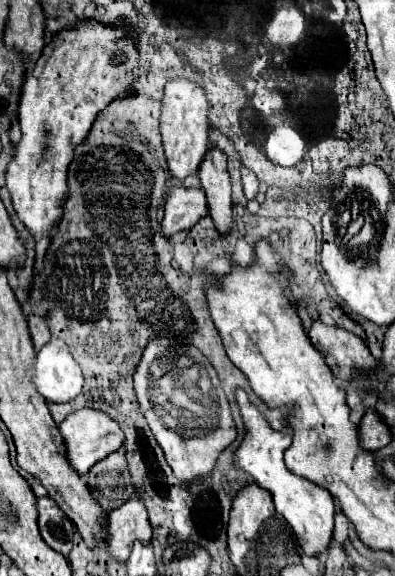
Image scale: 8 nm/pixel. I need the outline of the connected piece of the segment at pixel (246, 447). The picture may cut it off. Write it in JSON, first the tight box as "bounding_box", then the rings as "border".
{"bounding_box":[234,390,336,556],"border":[[[238,390],[236,398],[242,418],[246,422],[246,436],[238,446],[238,450],[234,452],[234,464],[242,468],[246,474],[250,474],[258,486],[266,488],[274,496],[276,510],[292,526],[302,550],[308,552],[308,556],[320,556],[322,552],[328,550],[332,540],[334,514],[336,514],[332,494],[328,494],[328,490],[320,488],[310,480],[294,476],[284,464],[284,452],[292,444],[292,436],[272,430],[270,424],[266,422],[266,416],[248,400],[248,394],[244,390]]]}

